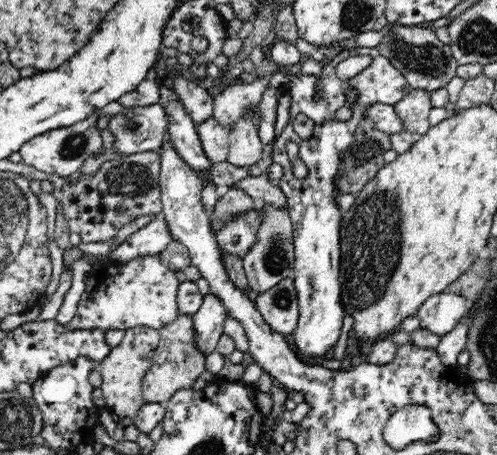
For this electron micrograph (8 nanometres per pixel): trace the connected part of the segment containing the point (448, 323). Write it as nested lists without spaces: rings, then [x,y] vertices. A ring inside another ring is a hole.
[[[448,290],[433,294],[418,309],[420,328],[433,332],[437,339],[443,337],[464,318],[468,303],[464,297]]]

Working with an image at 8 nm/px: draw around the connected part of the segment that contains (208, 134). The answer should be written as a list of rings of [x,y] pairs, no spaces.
[[[214,116],[198,125],[197,133],[208,161],[220,163],[227,161],[230,145],[230,129],[220,125]]]

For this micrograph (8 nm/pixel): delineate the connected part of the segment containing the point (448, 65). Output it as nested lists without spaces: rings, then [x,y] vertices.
[[[401,25],[395,32],[381,39],[378,47],[389,58],[390,64],[408,80],[412,89],[423,89],[430,94],[446,87],[457,76],[456,69],[459,64],[453,57],[451,46],[443,44],[436,37],[435,30]]]

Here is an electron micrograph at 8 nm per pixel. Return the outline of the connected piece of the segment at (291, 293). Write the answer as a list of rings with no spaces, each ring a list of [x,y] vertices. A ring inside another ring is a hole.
[[[285,278],[252,300],[268,326],[280,334],[290,334],[298,324],[299,304],[292,278]]]

